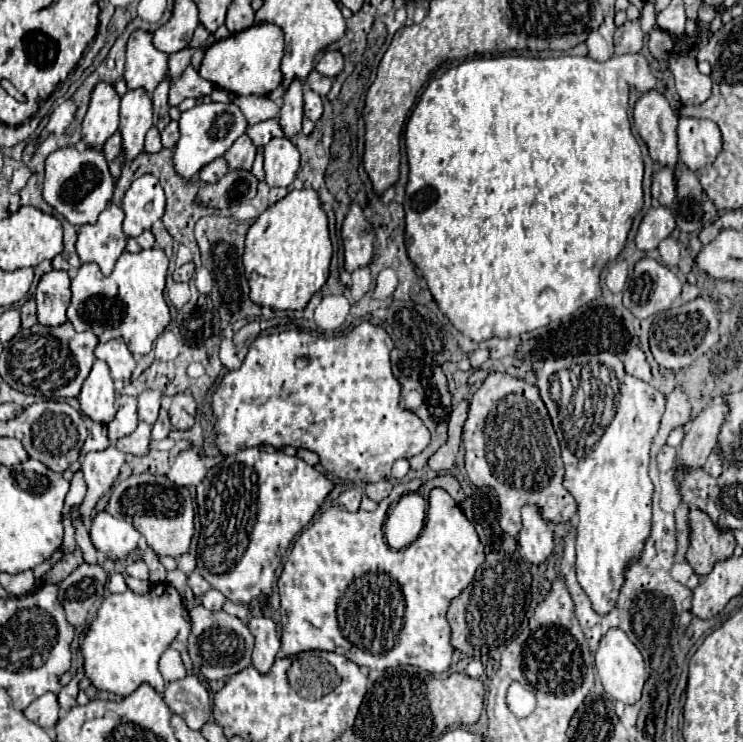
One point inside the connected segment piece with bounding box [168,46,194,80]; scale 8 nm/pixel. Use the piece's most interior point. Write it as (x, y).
(179, 60)

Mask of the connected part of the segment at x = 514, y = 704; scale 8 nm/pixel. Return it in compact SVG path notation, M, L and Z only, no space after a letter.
M514 682L506 690L506 706L514 716L528 716L534 710L534 694L522 688L522 684Z

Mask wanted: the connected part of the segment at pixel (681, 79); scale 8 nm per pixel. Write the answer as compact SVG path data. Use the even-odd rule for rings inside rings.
M692 56L670 58L670 72L676 80L676 90L680 94L682 104L702 104L710 98L710 92L712 92L710 76L700 74L692 66L698 66L696 58Z

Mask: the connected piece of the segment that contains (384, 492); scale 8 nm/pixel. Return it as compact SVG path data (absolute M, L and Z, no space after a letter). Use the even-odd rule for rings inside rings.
M380 480L380 482L374 482L374 484L366 484L366 496L374 502L380 502L384 500L392 490L392 482L390 480Z

